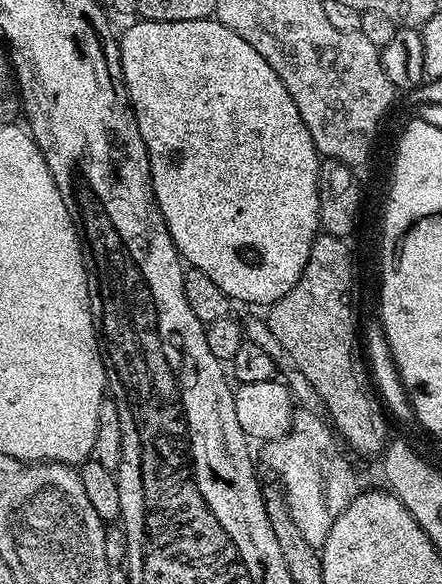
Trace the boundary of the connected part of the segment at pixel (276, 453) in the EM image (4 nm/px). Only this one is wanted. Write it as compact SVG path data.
M305 411L295 412L294 422L291 423L290 431L285 437L281 437L279 441L267 441L264 445L266 465L275 473L271 474L277 478L286 493L292 519L296 519L296 527L304 531L304 539L308 539L308 543L315 547L321 547L326 542L328 531L332 531L332 523L336 523L336 519L348 507L348 503L352 503L352 499L360 492L358 477L354 474L349 459L342 454L341 448L343 449L343 446L332 432L331 426L319 414Z

